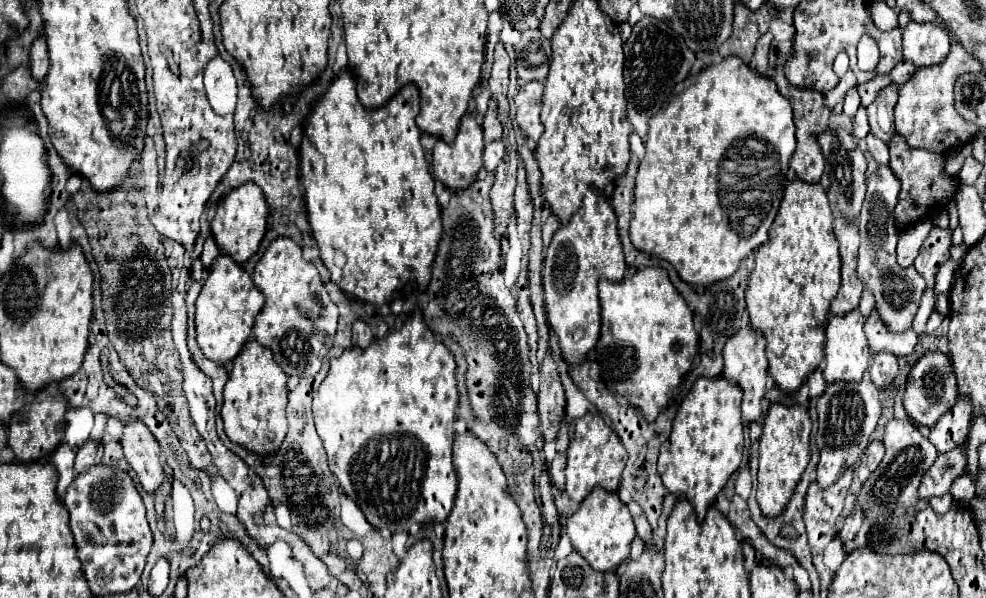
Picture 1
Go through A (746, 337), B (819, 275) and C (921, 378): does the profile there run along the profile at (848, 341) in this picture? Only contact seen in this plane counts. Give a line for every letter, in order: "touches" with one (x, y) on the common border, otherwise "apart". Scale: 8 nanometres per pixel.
A: apart
B: touches (824, 340)
C: apart

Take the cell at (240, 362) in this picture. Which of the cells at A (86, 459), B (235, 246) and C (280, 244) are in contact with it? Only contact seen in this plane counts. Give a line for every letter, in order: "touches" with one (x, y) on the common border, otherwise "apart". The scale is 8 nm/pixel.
A: apart
B: apart
C: touches (271, 354)

